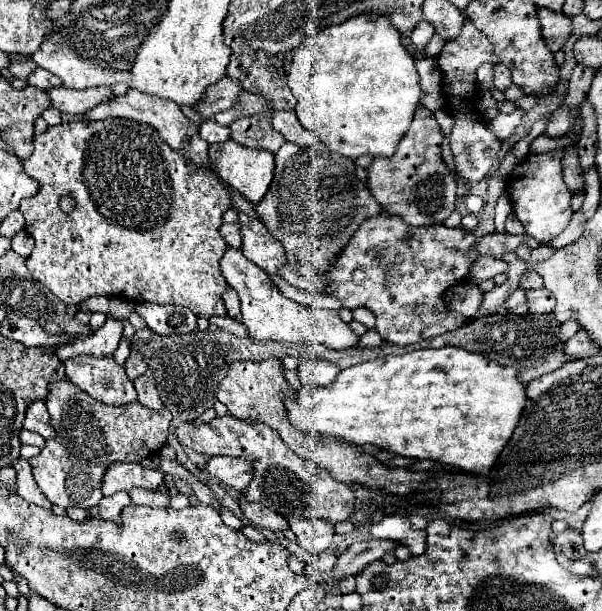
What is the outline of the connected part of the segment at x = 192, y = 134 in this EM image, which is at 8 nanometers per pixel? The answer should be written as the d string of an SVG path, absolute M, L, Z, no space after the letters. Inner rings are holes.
M129 89L125 95L121 97L113 97L93 109L89 109L85 113L87 119L105 119L105 117L127 117L139 123L147 123L151 127L155 127L161 135L163 141L167 141L169 145L173 145L173 149L181 149L185 153L185 157L189 157L189 161L193 161L197 167L207 167L209 163L205 161L205 153L207 153L207 141L203 141L199 137L199 127L195 123L191 123L179 109L179 105L173 105L173 101L153 101L153 97L145 97L143 93L139 93L137 89Z

